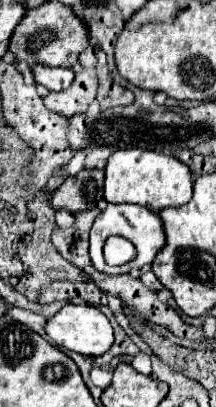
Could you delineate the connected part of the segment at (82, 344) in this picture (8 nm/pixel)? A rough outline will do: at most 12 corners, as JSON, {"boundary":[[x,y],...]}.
{"boundary":[[66,304],[46,334],[90,358],[114,342],[96,306]]}

